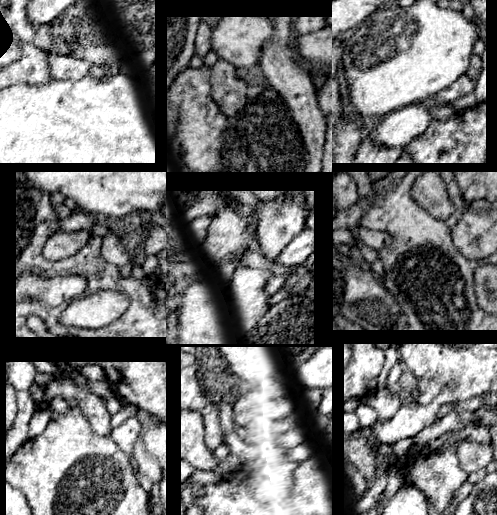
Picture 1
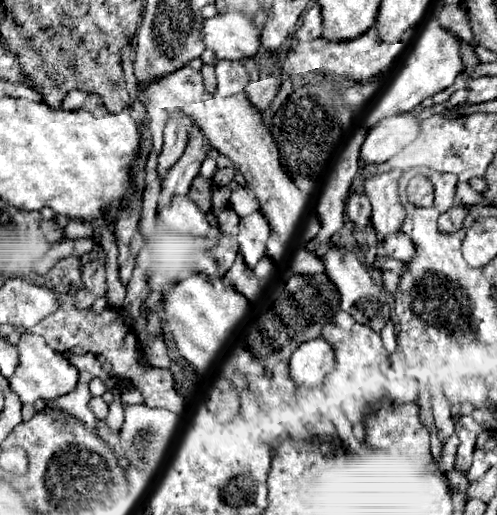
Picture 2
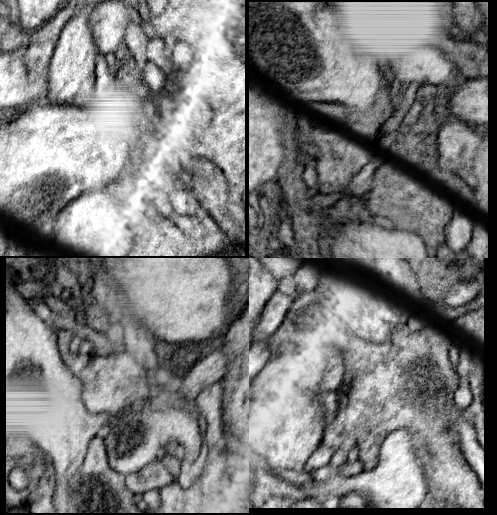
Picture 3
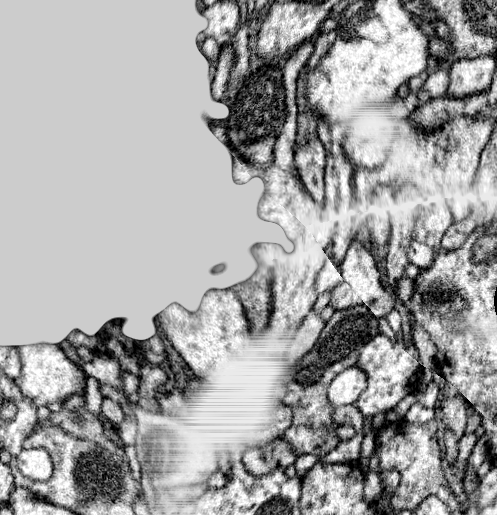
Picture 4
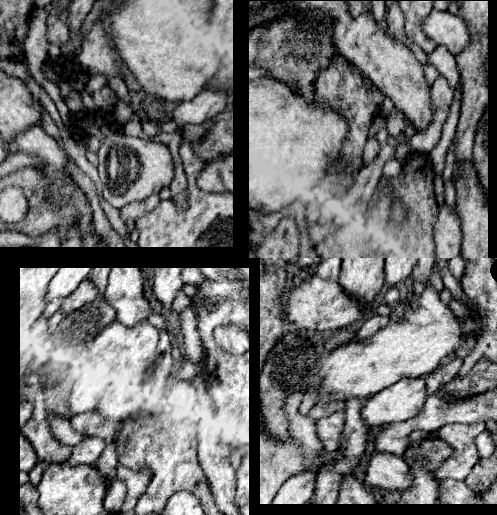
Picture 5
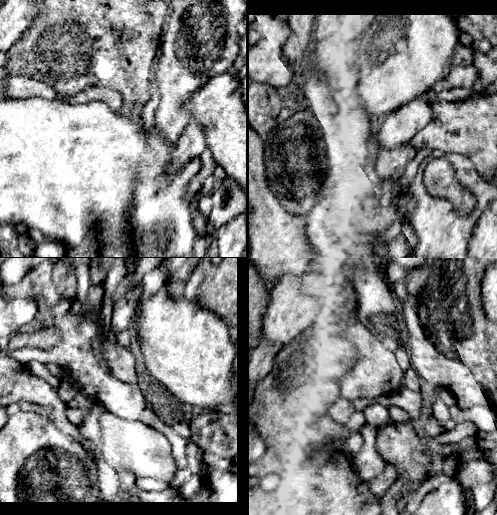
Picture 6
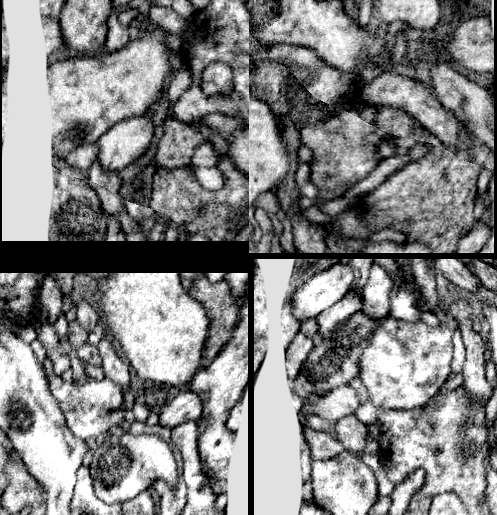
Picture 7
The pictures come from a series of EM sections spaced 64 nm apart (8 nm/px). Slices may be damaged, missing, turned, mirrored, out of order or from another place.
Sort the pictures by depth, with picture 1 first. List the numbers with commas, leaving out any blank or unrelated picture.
1, 6, 2, 4, 5, 7, 3

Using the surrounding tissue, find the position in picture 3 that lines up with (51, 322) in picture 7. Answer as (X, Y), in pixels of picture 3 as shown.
(65, 296)

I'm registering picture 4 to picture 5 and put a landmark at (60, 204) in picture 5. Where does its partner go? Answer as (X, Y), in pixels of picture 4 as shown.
(86, 472)

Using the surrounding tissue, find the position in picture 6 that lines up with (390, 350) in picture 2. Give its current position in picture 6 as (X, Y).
(403, 364)

